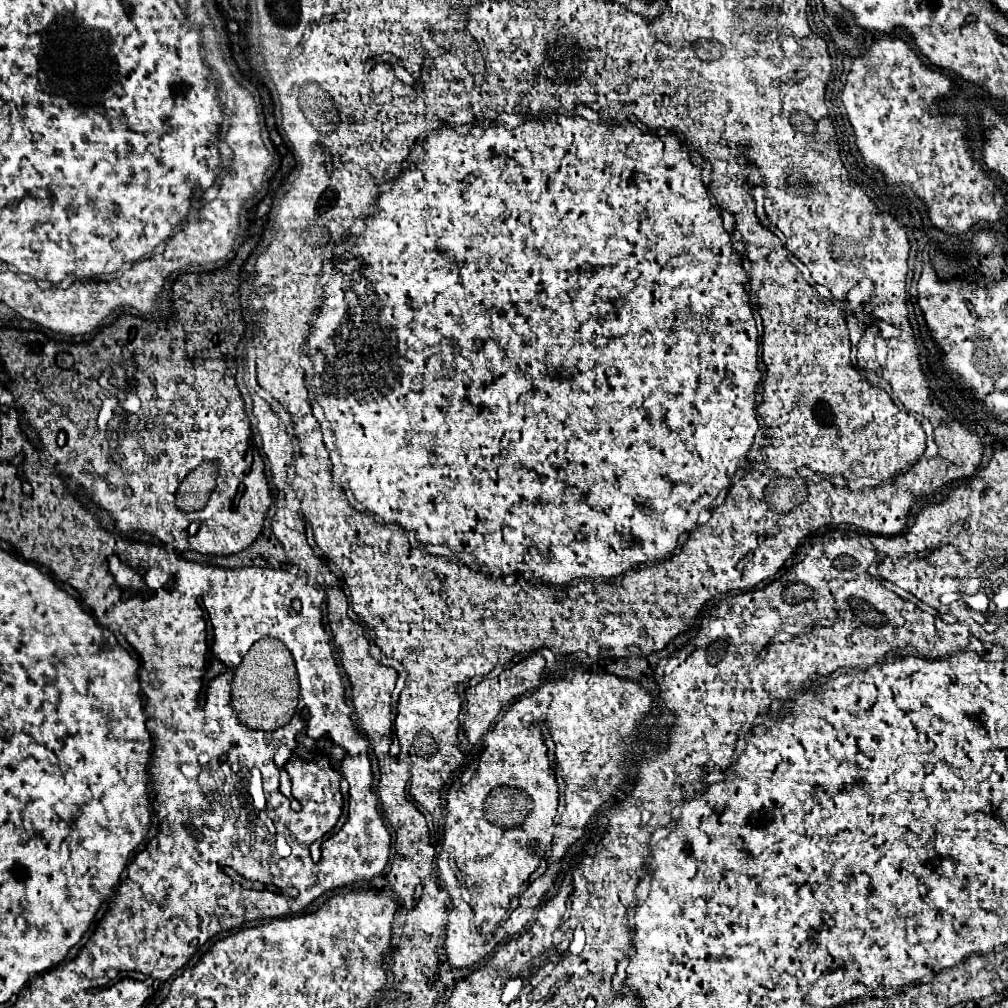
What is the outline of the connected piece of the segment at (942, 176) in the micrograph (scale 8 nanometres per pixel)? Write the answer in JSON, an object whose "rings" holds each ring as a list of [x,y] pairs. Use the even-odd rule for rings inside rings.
{"rings":[[[888,37],[872,45],[852,63],[852,71],[842,91],[842,103],[854,127],[856,145],[864,161],[882,171],[890,185],[904,183],[912,187],[914,193],[926,201],[934,227],[940,227],[942,231],[966,231],[978,221],[998,221],[1004,211],[1004,199],[1000,197],[998,187],[982,171],[980,163],[974,161],[966,149],[966,121],[962,117],[940,117],[940,111],[934,105],[934,99],[948,95],[950,89],[952,81],[946,75],[926,67],[902,39]]]}

